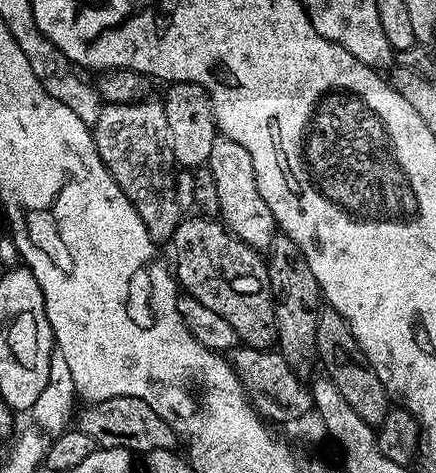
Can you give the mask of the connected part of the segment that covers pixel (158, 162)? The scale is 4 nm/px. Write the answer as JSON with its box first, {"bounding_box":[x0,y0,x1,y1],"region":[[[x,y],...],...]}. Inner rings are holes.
{"bounding_box":[93,100,181,244],"region":[[[140,100],[129,104],[116,102],[104,105],[99,119],[93,123],[93,133],[97,152],[109,168],[113,180],[129,196],[137,216],[145,220],[156,243],[163,244],[171,240],[181,219],[181,207],[177,193],[177,163],[173,156],[169,120],[165,120],[165,108],[162,101],[147,102]]]}

